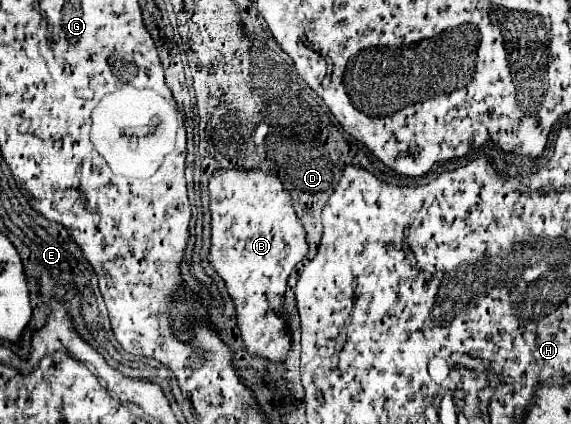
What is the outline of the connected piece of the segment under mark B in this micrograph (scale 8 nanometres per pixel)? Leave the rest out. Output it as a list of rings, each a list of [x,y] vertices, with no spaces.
[[[217,170],[209,178],[211,250],[207,262],[221,274],[237,310],[241,340],[251,356],[281,364],[291,346],[287,310],[283,306],[287,278],[307,252],[307,232],[293,210],[283,182],[263,170]]]

